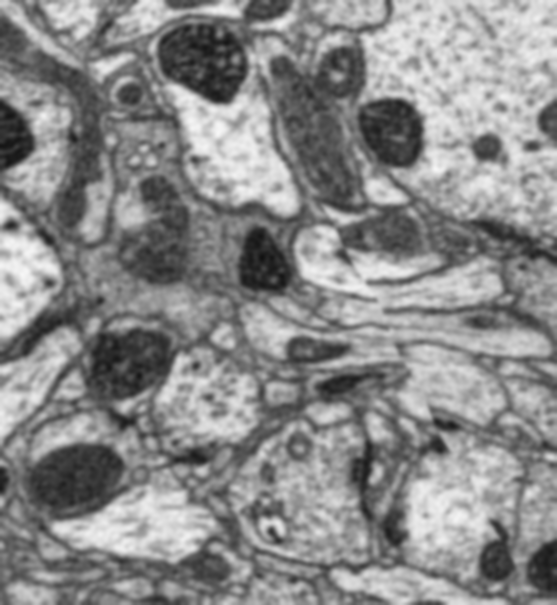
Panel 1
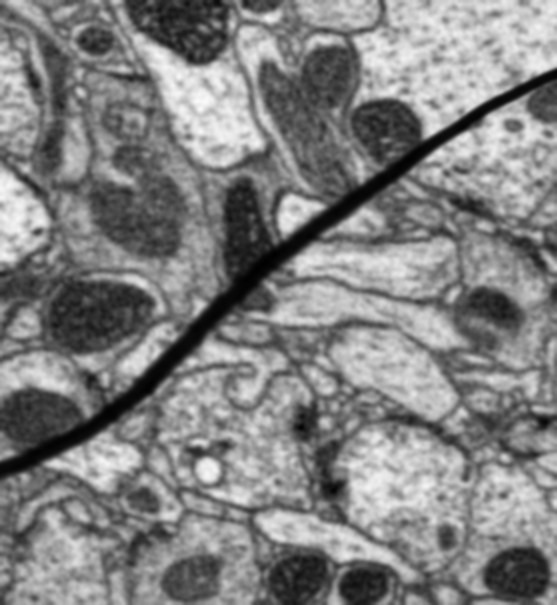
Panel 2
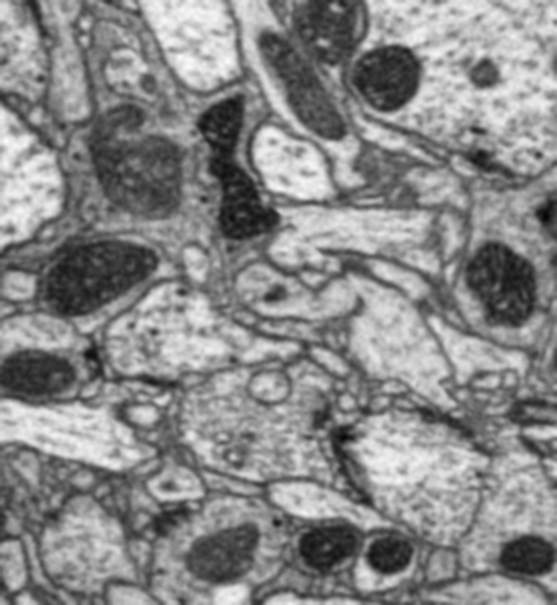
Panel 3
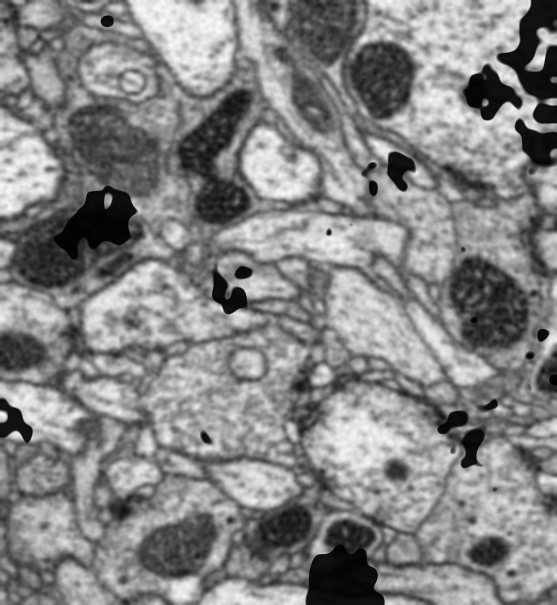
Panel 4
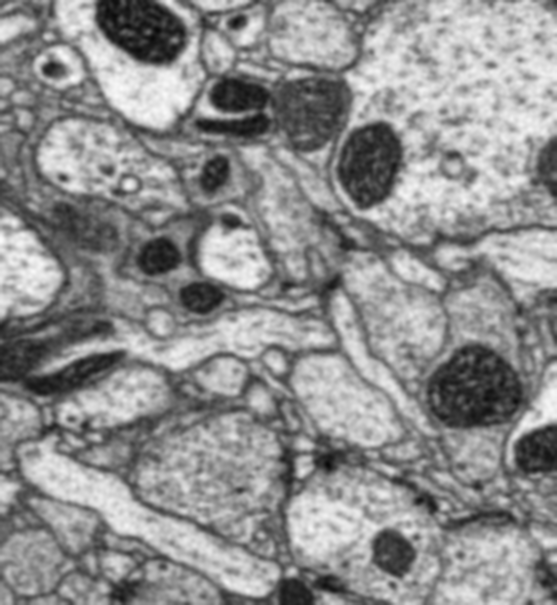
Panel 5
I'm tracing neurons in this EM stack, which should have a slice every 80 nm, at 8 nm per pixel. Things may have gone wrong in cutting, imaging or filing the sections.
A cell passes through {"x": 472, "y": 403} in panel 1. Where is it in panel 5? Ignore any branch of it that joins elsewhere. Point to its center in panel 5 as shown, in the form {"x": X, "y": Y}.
{"x": 343, "y": 407}

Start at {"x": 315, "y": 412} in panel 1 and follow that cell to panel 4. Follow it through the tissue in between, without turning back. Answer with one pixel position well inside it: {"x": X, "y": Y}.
{"x": 152, "y": 305}

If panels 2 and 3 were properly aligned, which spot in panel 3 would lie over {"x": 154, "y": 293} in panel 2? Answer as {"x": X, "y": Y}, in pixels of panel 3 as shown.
{"x": 149, "y": 252}

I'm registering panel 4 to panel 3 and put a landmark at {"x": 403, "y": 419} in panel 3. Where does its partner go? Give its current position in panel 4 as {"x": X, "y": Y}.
{"x": 376, "y": 397}

